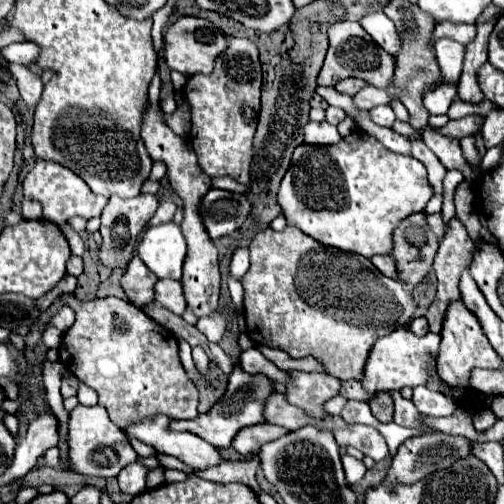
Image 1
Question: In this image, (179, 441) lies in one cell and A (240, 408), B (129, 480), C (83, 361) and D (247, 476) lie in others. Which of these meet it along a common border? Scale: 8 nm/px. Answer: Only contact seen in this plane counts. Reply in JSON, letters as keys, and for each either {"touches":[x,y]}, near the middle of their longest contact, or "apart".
{"A":{"touches":[192,433]},"B":"apart","C":{"touches":[149,417]},"D":{"touches":[211,466]}}

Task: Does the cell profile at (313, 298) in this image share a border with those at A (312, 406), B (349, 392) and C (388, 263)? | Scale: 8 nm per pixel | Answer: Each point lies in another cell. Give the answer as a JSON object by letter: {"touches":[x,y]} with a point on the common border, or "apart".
{"A":{"touches":[333,376]},"B":{"touches":[352,379]},"C":{"touches":[381,271]}}

